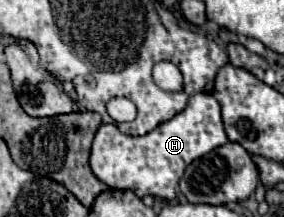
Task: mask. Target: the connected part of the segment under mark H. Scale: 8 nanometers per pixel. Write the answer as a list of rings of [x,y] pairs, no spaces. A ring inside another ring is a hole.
[[[199,93],[189,97],[189,107],[177,113],[173,119],[157,125],[151,133],[143,137],[123,135],[117,125],[99,125],[89,165],[93,175],[111,189],[131,189],[137,197],[153,195],[159,199],[175,199],[179,179],[185,167],[205,153],[217,149],[219,145],[227,143],[227,135],[221,121],[221,109],[213,95]]]

